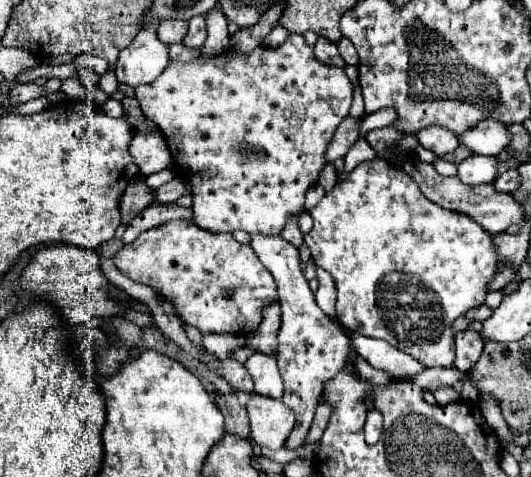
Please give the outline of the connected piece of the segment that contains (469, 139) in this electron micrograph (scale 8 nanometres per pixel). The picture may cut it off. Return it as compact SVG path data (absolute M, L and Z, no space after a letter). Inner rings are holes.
M493 119L479 121L473 129L459 135L459 145L467 147L475 155L499 155L511 141L511 133L503 123Z

